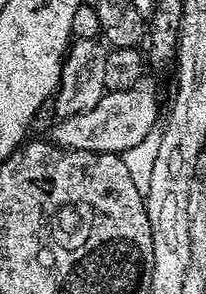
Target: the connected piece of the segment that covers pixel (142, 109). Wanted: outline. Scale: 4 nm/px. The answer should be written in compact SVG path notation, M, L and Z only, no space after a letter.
M143 81L125 91L107 91L91 110L56 120L55 130L49 133L49 137L56 145L66 149L84 149L121 155L129 147L135 147L141 143L145 135L154 130L158 113L157 91L149 81Z

